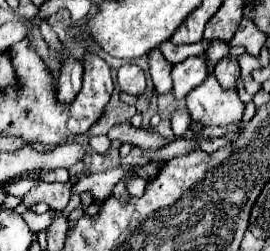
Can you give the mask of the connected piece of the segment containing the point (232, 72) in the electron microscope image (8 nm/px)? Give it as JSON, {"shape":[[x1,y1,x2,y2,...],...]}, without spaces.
{"shape":[[227,56,227,58,221,58,215,66,215,74,221,82,221,86,227,86,227,88,237,88,237,78,241,76,239,72,239,62,237,58,233,56]]}

